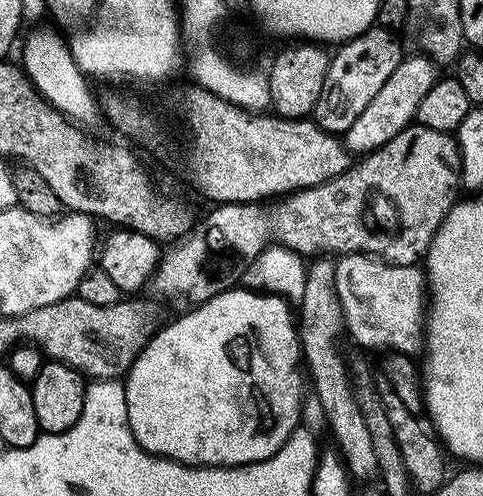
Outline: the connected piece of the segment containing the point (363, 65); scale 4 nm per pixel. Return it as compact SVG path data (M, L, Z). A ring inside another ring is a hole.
M372 26L359 36L345 41L331 55L330 69L324 78L324 90L320 90L320 102L316 102L312 113L315 124L320 125L325 132L345 134L348 126L356 122L357 116L364 111L364 106L372 102L372 98L380 91L380 86L388 82L392 70L396 70L396 66L400 66L404 59L402 44L394 36L397 35L391 29Z

